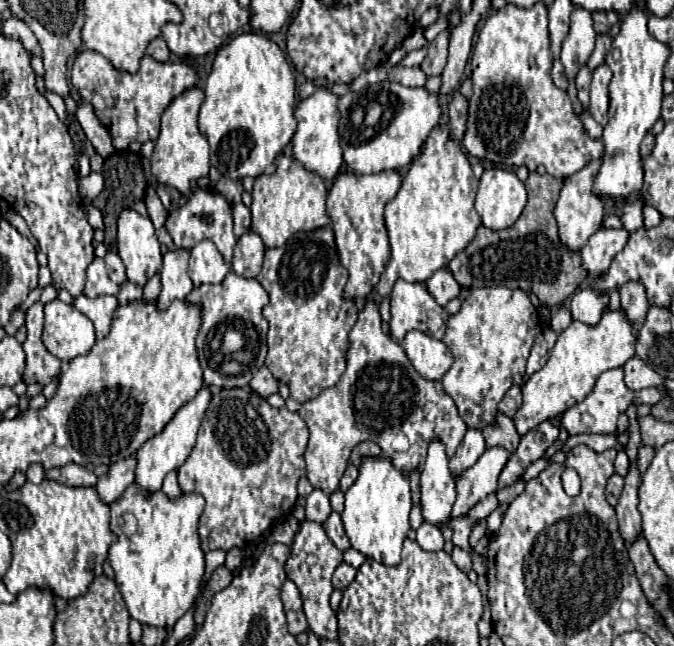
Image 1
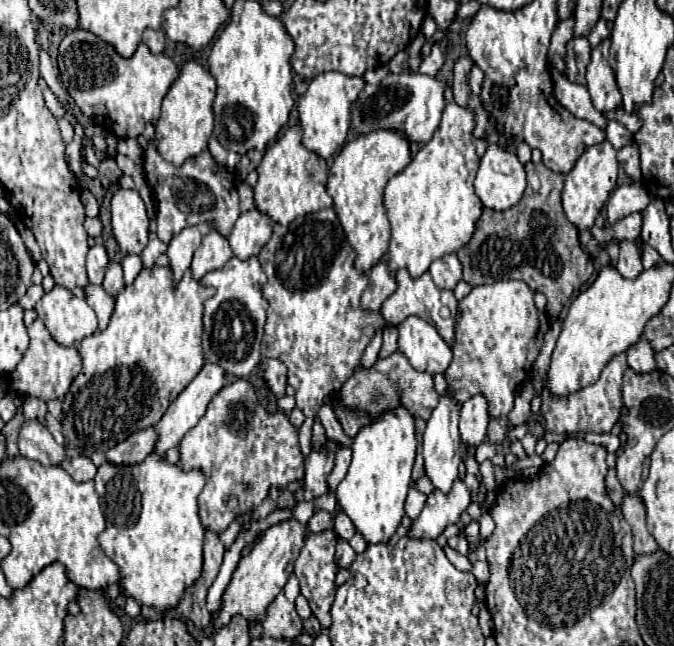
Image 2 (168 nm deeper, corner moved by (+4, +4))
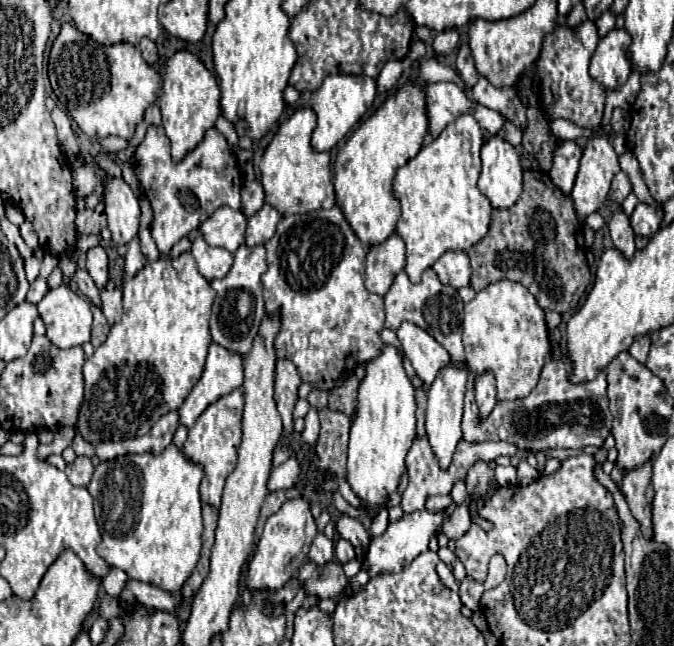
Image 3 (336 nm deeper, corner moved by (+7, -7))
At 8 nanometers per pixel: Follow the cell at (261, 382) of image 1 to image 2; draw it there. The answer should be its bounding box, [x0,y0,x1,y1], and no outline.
[262,359,286,397]

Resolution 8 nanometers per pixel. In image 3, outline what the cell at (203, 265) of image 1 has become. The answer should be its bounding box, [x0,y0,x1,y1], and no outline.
[191,236,233,282]

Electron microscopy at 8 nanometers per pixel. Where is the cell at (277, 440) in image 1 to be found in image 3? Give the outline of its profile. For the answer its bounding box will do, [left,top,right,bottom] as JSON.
[183,390,243,506]

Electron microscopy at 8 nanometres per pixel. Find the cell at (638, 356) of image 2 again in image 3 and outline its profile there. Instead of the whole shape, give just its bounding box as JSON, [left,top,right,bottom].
[629,336,651,364]

